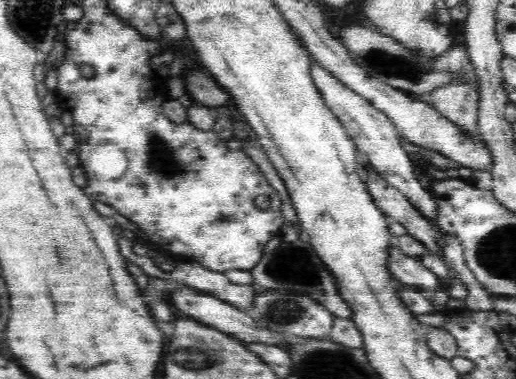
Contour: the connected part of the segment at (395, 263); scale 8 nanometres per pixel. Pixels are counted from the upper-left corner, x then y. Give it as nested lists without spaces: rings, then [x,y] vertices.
[[[392,246],[390,257],[390,269],[392,278],[395,278],[403,286],[424,287],[424,291],[432,296],[432,291],[438,291],[440,278],[428,267],[422,266],[413,257],[408,257],[398,248]]]

